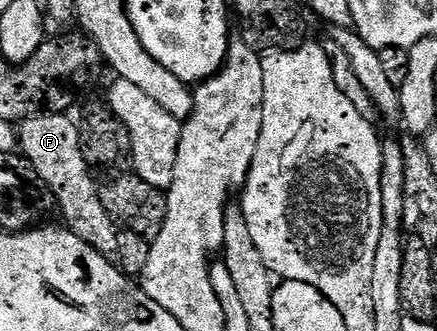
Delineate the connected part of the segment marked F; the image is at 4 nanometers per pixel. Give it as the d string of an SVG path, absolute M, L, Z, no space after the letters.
M38 113L18 125L18 149L31 163L42 183L52 192L52 200L64 216L63 224L82 243L90 243L94 251L112 259L118 251L120 229L115 219L102 207L100 185L95 181L93 170L88 168L82 155L80 126L71 116L63 113Z

